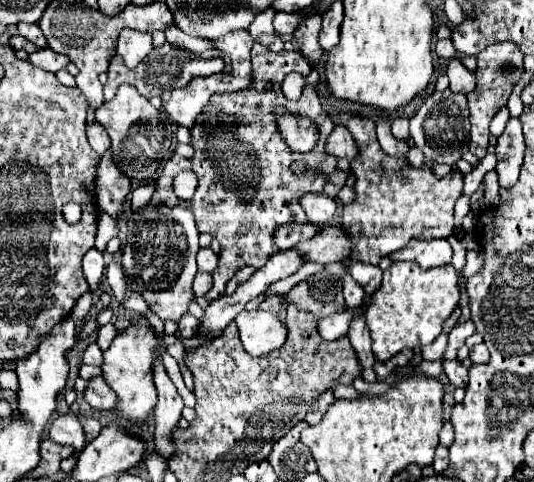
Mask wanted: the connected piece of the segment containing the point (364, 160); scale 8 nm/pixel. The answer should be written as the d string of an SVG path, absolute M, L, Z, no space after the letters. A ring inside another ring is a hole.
M323 98L323 104L333 120L341 120L347 126L359 148L359 158L351 162L351 170L357 178L357 198L353 204L343 208L341 224L353 244L351 260L377 266L383 256L405 248L411 238L435 240L451 236L455 226L453 206L463 192L463 174L447 174L445 178L437 178L427 164L423 168L413 168L405 158L391 158L379 148L375 124L371 120L341 114L329 106L327 98Z

